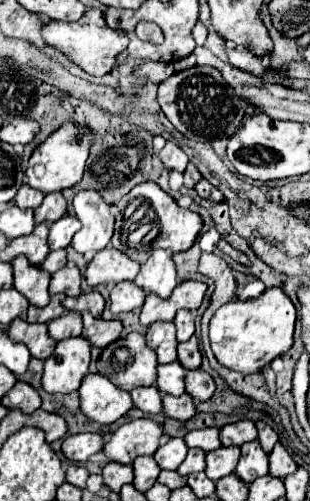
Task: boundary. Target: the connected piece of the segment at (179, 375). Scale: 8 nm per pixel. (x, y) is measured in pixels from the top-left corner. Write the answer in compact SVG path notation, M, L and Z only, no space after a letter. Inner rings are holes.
M176 360L170 364L158 364L158 390L172 396L184 394L184 376L186 368Z

